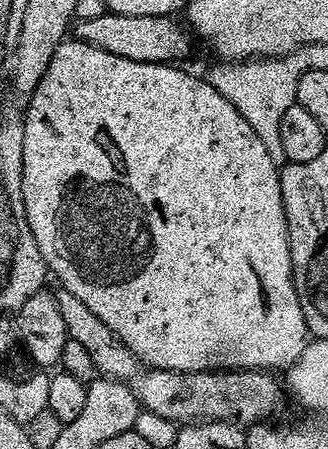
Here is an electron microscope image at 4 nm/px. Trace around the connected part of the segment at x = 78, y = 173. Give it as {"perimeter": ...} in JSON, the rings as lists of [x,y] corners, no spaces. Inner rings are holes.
{"perimeter":[[[66,41],[54,53],[54,61],[50,61],[50,69],[46,77],[38,85],[38,89],[32,95],[27,104],[28,116],[24,119],[22,130],[24,133],[24,204],[30,221],[30,229],[38,241],[38,249],[42,253],[44,262],[47,263],[49,272],[60,278],[60,287],[65,291],[74,293],[82,305],[87,305],[103,323],[121,339],[125,346],[139,357],[141,363],[157,371],[267,371],[280,373],[285,369],[291,369],[302,357],[302,353],[308,348],[310,332],[308,322],[304,316],[304,310],[300,304],[300,298],[296,292],[296,276],[292,270],[292,241],[288,233],[288,214],[284,208],[282,197],[282,185],[280,184],[281,168],[272,160],[266,145],[250,129],[246,117],[218,93],[218,89],[212,87],[207,78],[195,79],[192,75],[180,71],[179,66],[165,65],[162,63],[135,63],[122,57],[114,57],[114,53],[106,53],[89,43],[79,41]]]}

